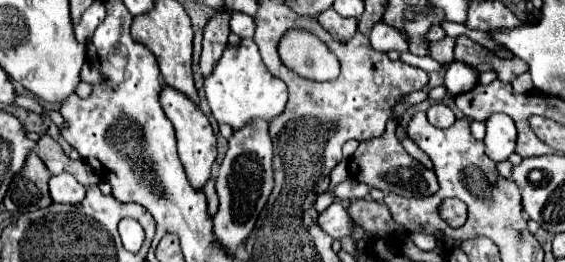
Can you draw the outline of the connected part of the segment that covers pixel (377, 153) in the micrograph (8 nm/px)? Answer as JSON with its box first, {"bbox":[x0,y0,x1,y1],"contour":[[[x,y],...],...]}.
{"bbox":[349,91,439,197],"contour":[[[413,91],[406,95],[395,106],[395,119],[388,121],[385,129],[385,133],[377,139],[369,139],[369,141],[361,141],[357,151],[353,153],[351,161],[349,161],[349,171],[351,175],[365,183],[365,185],[371,185],[375,189],[381,189],[383,193],[397,193],[397,195],[405,195],[405,197],[427,197],[427,195],[433,195],[437,193],[439,189],[439,183],[437,183],[437,177],[431,169],[423,167],[419,161],[415,161],[403,147],[401,143],[397,141],[395,137],[395,129],[400,124],[403,114],[412,105],[424,101],[427,99],[427,92]]]}

